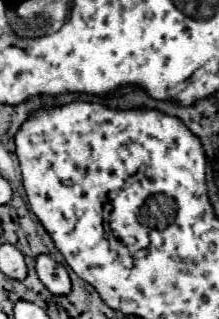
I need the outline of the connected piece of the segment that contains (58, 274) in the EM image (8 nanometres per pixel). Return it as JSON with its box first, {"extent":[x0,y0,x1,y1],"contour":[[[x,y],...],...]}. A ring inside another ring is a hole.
{"extent":[35,254,71,294],"contour":[[[39,254],[35,260],[35,270],[39,280],[45,284],[45,288],[53,294],[67,294],[71,290],[71,282],[69,282],[69,274],[65,270],[65,266],[57,264],[51,256],[47,254]]]}

